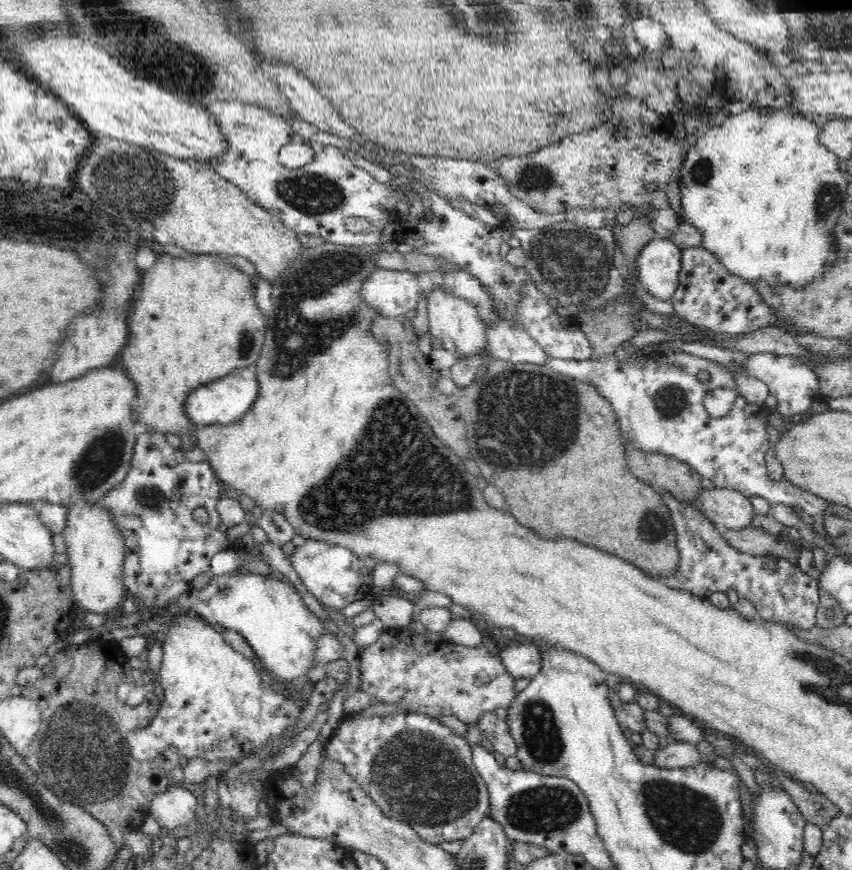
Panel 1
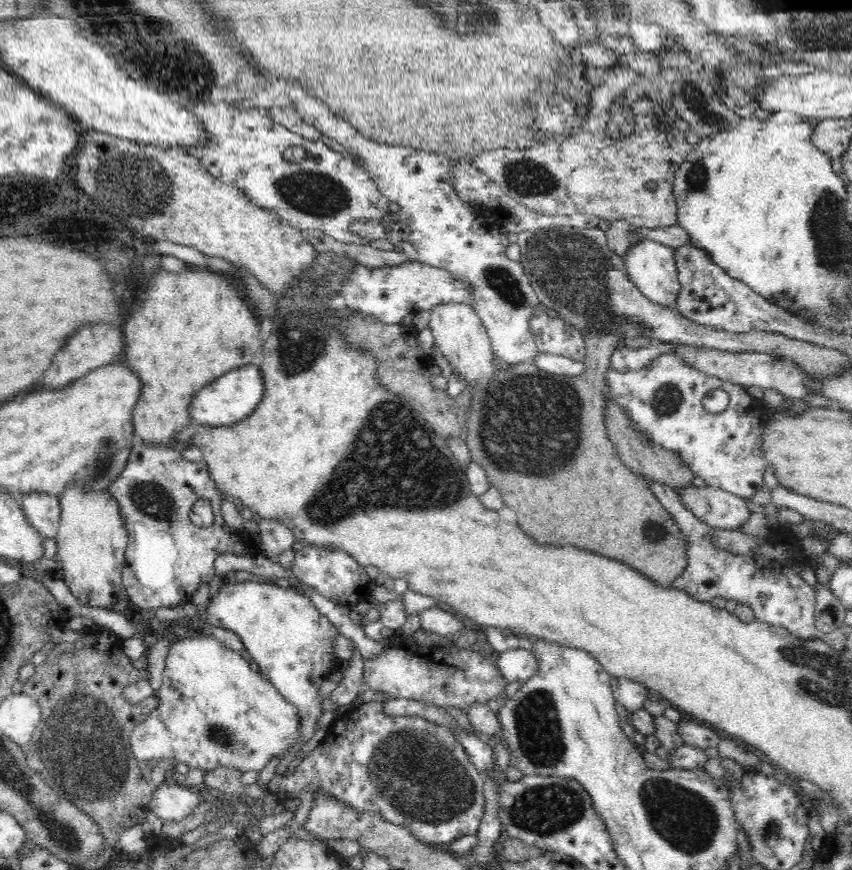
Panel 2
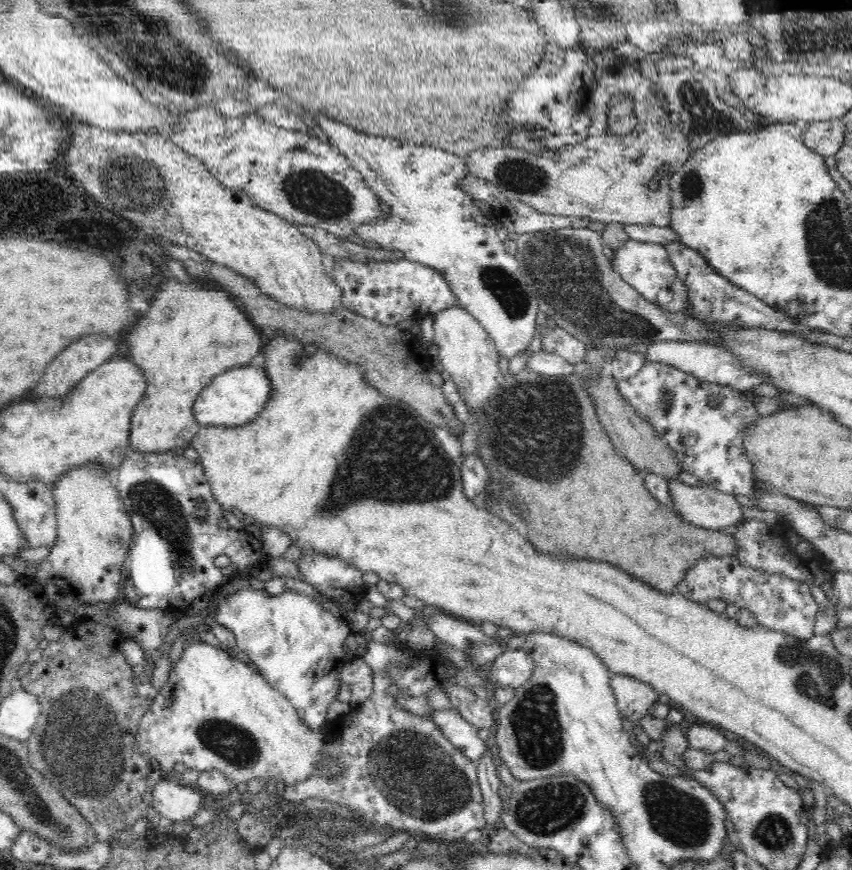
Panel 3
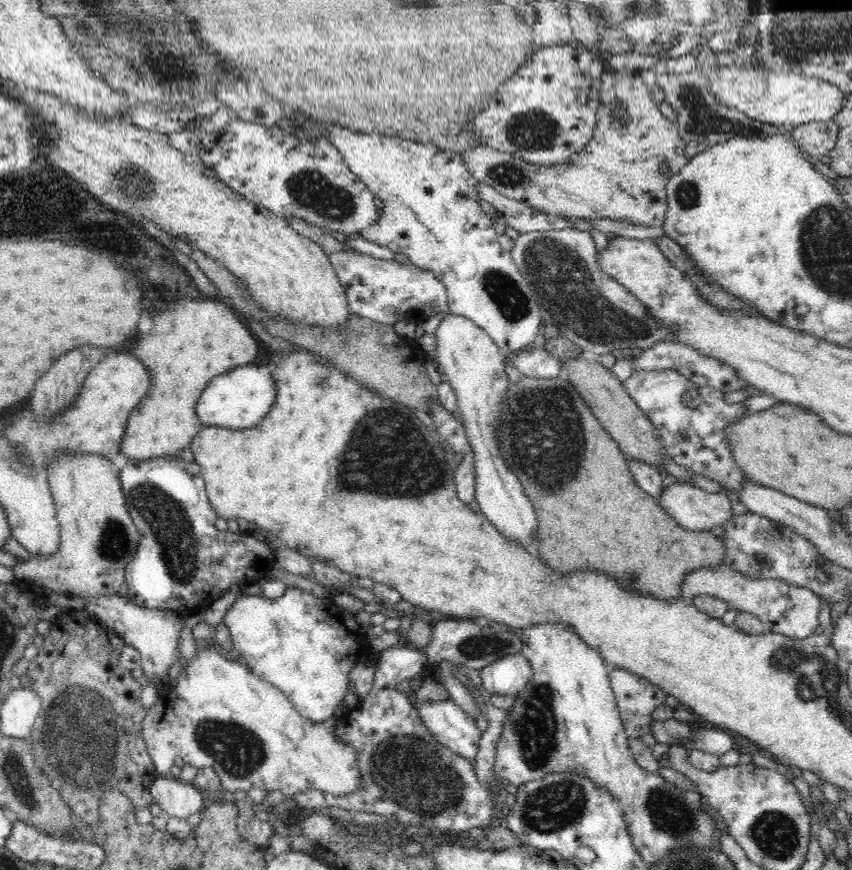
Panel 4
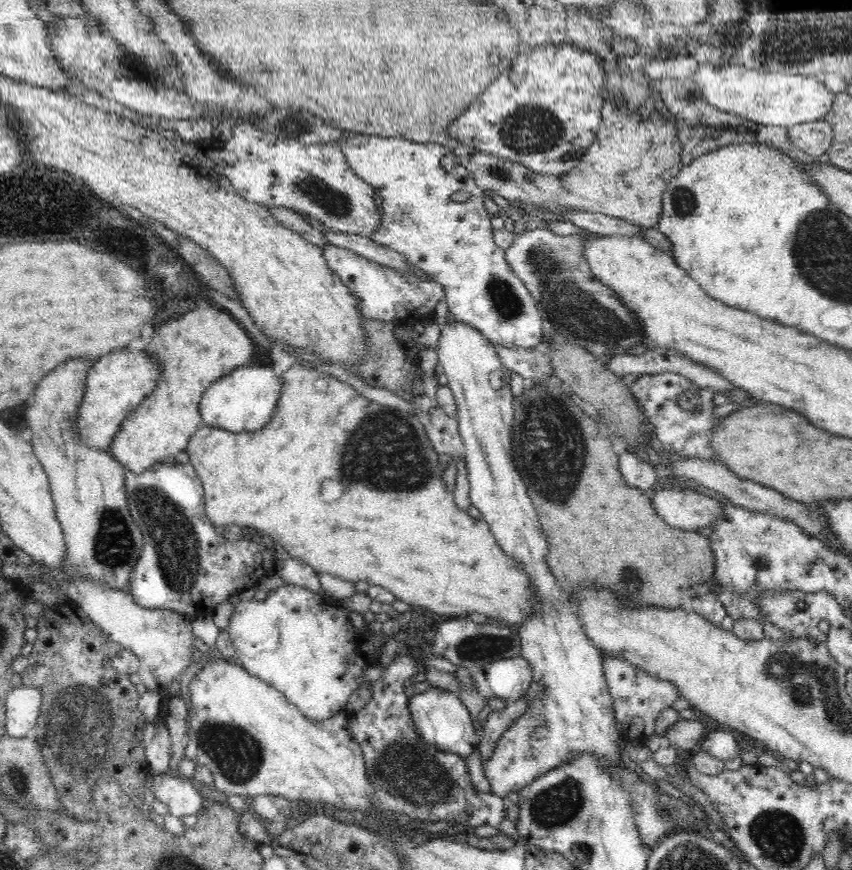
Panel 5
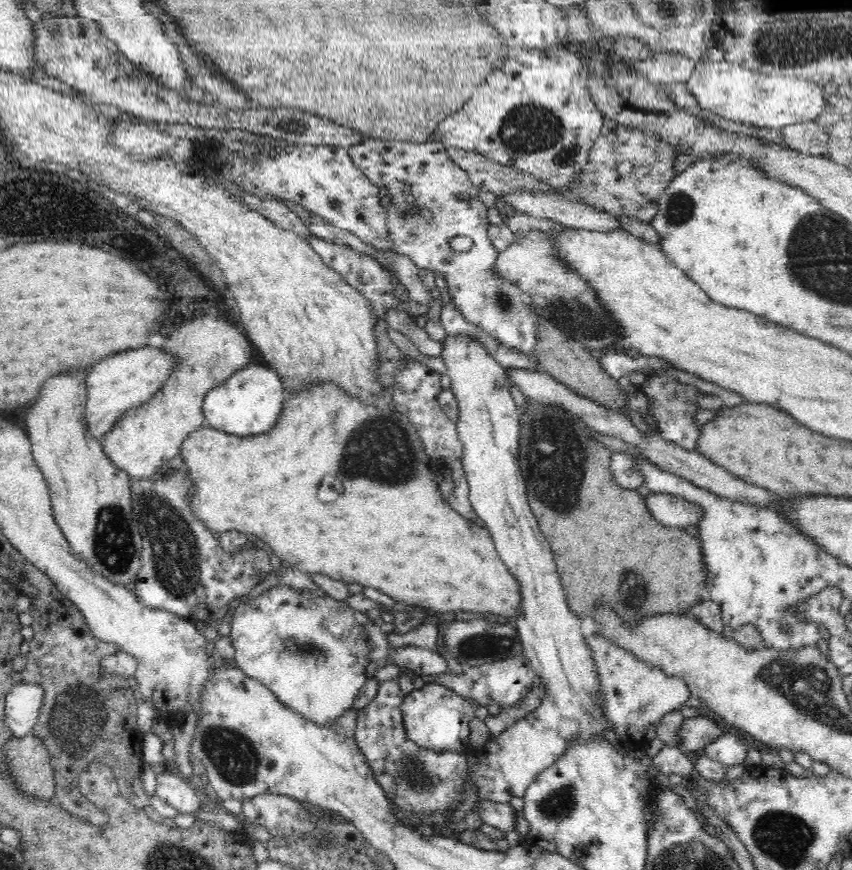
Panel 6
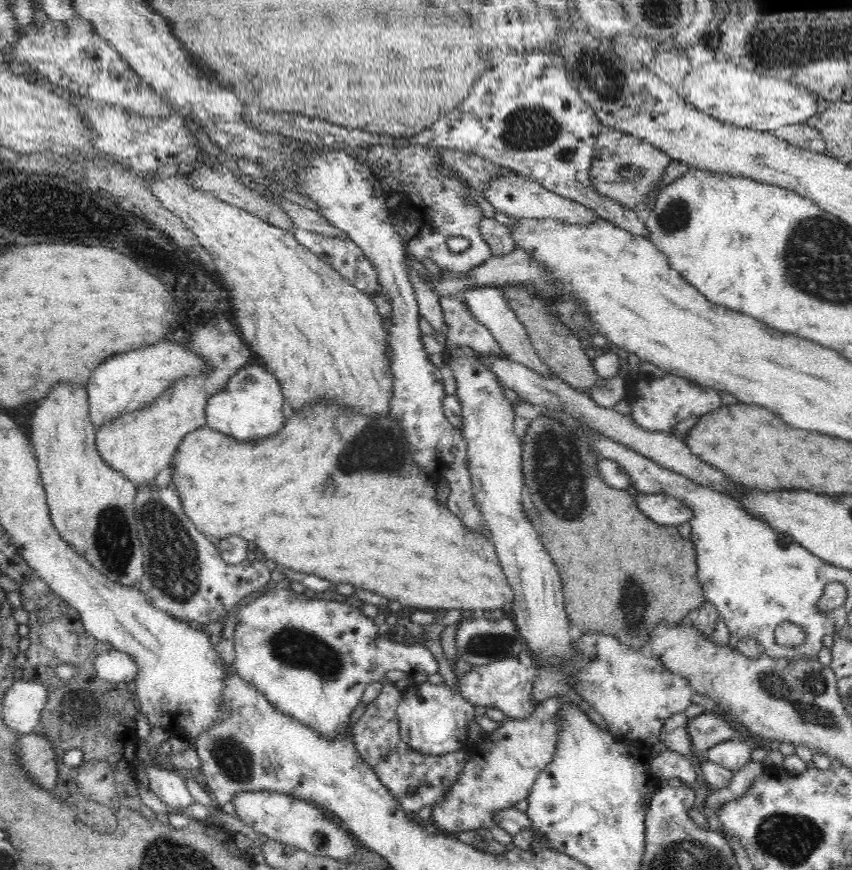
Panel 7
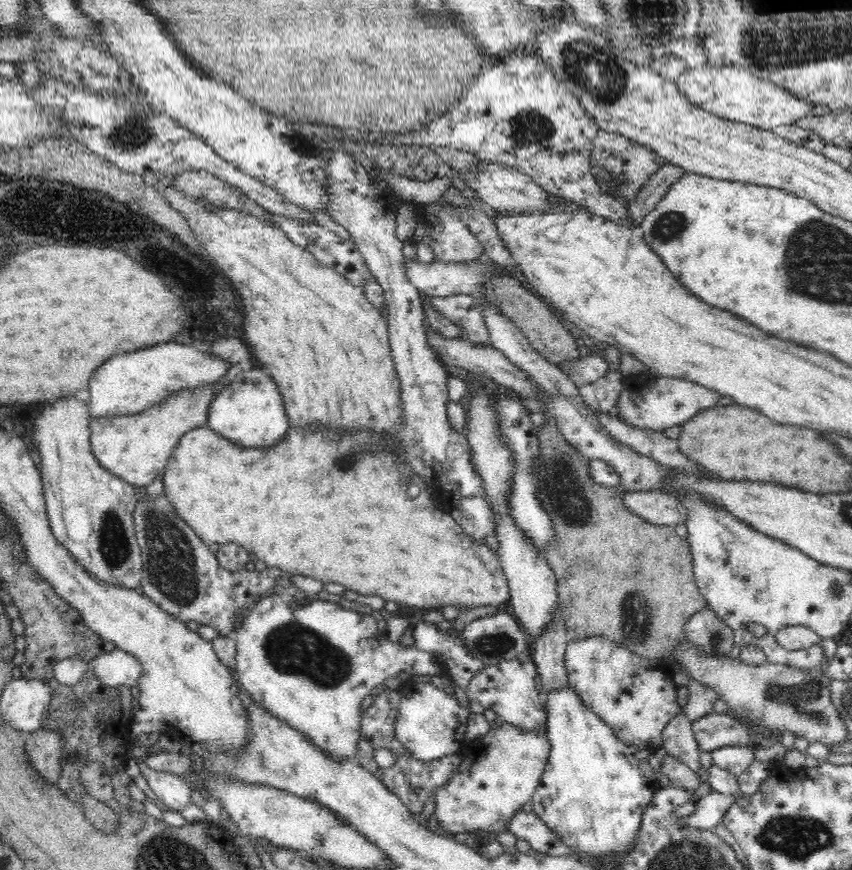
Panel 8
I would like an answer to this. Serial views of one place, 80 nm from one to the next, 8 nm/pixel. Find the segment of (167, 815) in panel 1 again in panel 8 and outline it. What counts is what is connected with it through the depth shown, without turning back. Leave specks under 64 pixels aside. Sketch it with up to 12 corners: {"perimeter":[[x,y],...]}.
{"perimeter":[[138,764],[164,806],[180,811],[192,804],[186,776]]}

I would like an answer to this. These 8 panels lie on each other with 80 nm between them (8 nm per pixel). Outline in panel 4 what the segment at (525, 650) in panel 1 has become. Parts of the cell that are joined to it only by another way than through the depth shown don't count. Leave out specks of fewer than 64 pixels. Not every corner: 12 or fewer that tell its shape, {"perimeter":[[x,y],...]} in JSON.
{"perimeter":[[520,652],[479,669],[484,695],[516,694],[533,668]]}

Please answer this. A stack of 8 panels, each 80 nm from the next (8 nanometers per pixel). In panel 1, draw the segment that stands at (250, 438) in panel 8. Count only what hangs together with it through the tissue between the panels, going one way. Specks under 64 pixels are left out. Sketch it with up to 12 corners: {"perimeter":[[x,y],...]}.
{"perimeter":[[254,366],[201,385],[184,411],[196,428],[231,424],[253,407]]}

